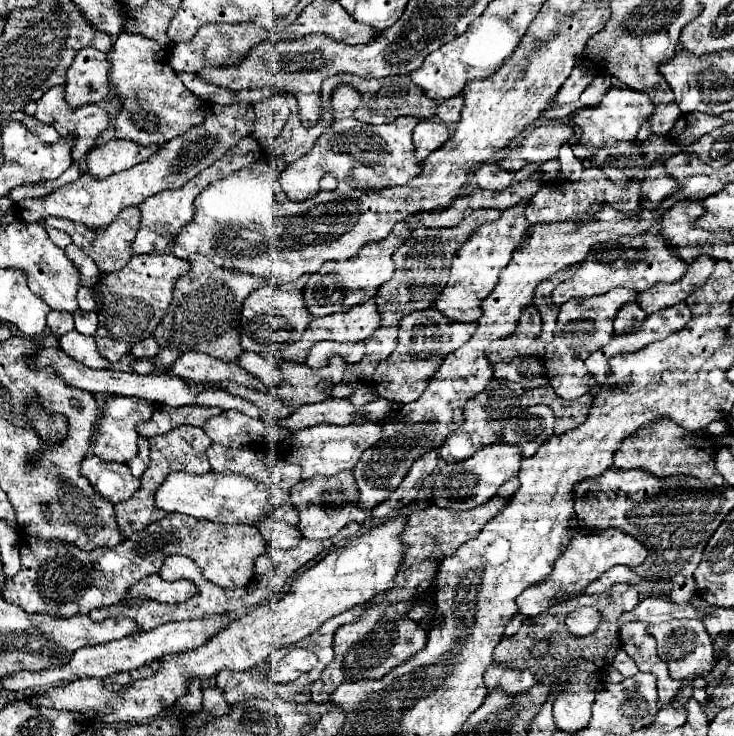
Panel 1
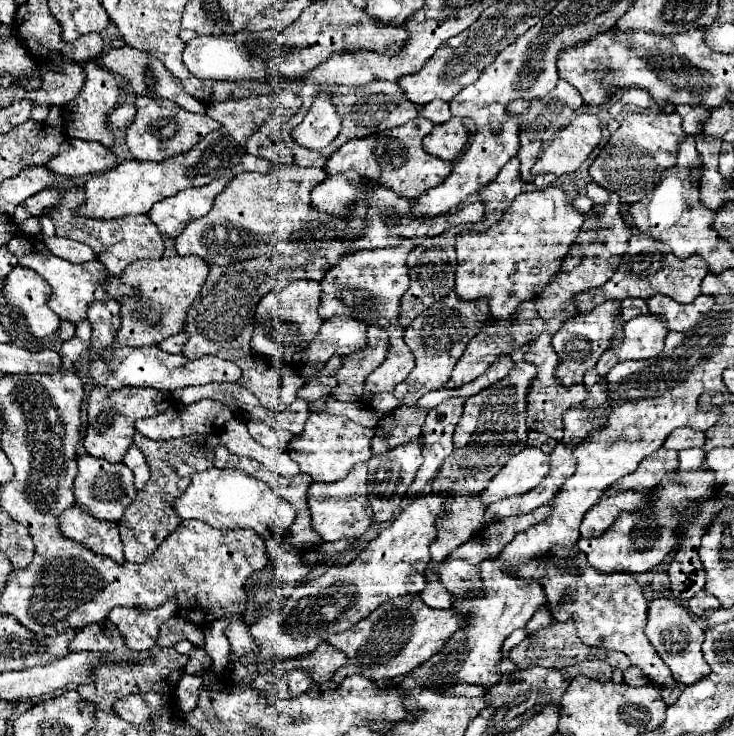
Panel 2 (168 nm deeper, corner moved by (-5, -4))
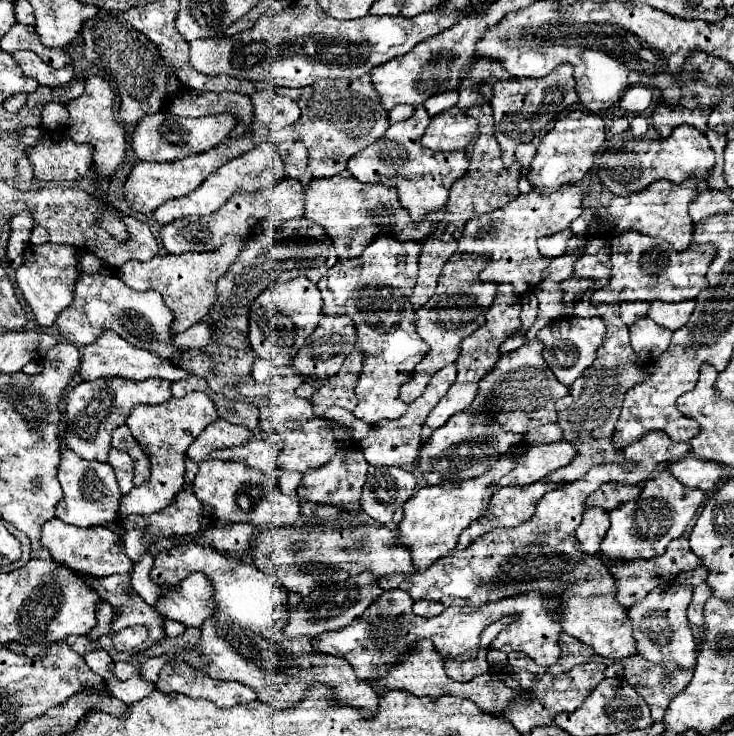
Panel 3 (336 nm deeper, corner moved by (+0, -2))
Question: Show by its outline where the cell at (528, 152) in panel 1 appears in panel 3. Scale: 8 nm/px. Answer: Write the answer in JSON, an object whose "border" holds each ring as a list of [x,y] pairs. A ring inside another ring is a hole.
{"border":[[[573,111],[573,117],[557,121],[557,129],[553,135],[543,137],[541,145],[537,147],[537,155],[531,163],[531,171],[527,179],[537,187],[543,195],[553,193],[555,189],[581,181],[585,173],[593,167],[593,155],[599,151],[601,143],[605,141],[605,121],[603,117],[591,113],[591,111]]]}

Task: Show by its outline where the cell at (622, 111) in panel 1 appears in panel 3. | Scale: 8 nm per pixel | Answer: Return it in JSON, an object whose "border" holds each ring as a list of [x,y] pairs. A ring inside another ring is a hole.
{"border":[[[689,125],[675,129],[673,135],[667,139],[655,139],[655,141],[637,139],[635,145],[637,145],[635,151],[615,151],[615,153],[597,155],[597,165],[595,165],[597,175],[613,195],[627,197],[631,193],[639,193],[657,179],[667,179],[677,185],[687,179],[693,179],[695,183],[707,183],[709,173],[715,167],[713,149],[707,137]]]}

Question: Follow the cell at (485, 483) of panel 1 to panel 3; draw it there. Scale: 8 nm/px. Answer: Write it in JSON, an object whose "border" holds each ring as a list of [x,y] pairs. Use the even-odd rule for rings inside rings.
{"border":[[[557,441],[549,445],[531,445],[529,453],[523,453],[517,459],[517,467],[500,479],[501,485],[495,485],[495,489],[503,486],[513,485],[524,487],[539,481],[539,477],[547,477],[555,469],[567,467],[573,457],[577,455],[577,447],[567,443],[567,441]]]}

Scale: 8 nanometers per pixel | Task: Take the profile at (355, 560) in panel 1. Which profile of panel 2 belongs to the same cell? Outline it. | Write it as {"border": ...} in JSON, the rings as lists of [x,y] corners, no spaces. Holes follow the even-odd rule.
{"border":[[[446,491],[444,493],[424,493],[424,495],[420,495],[416,501],[412,501],[394,519],[394,523],[390,527],[386,527],[380,535],[370,539],[366,543],[366,547],[356,555],[354,561],[350,561],[346,565],[330,565],[324,575],[320,575],[314,581],[306,581],[306,583],[302,583],[302,587],[298,587],[300,597],[288,597],[280,611],[270,613],[266,617],[254,621],[250,625],[250,635],[256,641],[256,649],[242,655],[240,661],[244,665],[250,665],[250,663],[266,661],[270,657],[296,657],[296,655],[310,653],[310,651],[314,651],[316,645],[326,641],[328,635],[342,633],[342,631],[354,627],[360,619],[364,619],[368,613],[372,613],[380,603],[384,603],[388,599],[394,599],[394,597],[400,597],[400,595],[420,593],[424,589],[424,571],[426,571],[426,565],[430,561],[428,545],[436,537],[434,521],[436,521],[436,515],[442,513],[444,495],[446,495]]]}

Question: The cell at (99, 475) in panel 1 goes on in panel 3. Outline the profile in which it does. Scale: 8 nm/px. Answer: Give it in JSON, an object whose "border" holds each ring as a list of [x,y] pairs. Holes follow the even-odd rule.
{"border":[[[61,449],[57,479],[63,487],[63,499],[57,503],[55,509],[57,519],[77,527],[91,527],[117,519],[117,505],[121,501],[121,491],[115,481],[115,473],[107,463],[83,461],[75,453],[71,453],[71,449]]]}

